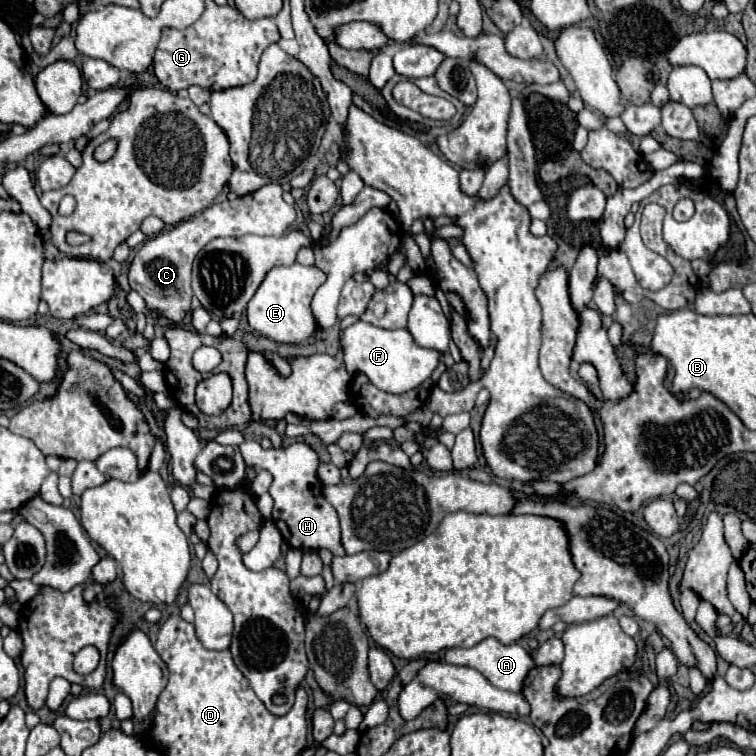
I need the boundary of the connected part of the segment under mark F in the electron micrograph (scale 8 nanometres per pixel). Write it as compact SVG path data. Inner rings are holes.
M357 321L347 327L339 339L339 351L349 373L363 373L377 389L387 393L407 393L419 387L431 377L433 369L439 365L441 355L435 349L423 349L415 345L407 329L381 329L365 321Z

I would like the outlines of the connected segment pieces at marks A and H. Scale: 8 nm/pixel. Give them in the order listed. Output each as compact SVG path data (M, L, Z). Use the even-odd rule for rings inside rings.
M489 637L483 639L481 643L477 643L475 647L469 649L447 649L445 653L445 661L451 665L465 665L465 667L473 667L479 673L483 673L495 687L505 689L505 691L521 691L523 689L523 681L527 677L527 673L535 667L533 657L517 643L511 645L501 645L497 639Z
M247 439L239 445L245 465L255 465L255 469L267 469L273 475L273 483L269 493L275 501L273 521L281 531L283 539L295 549L329 549L333 555L345 555L341 545L341 529L335 507L325 501L321 495L319 477L315 477L319 469L317 453L305 443L293 443L281 449L263 449L255 439Z

